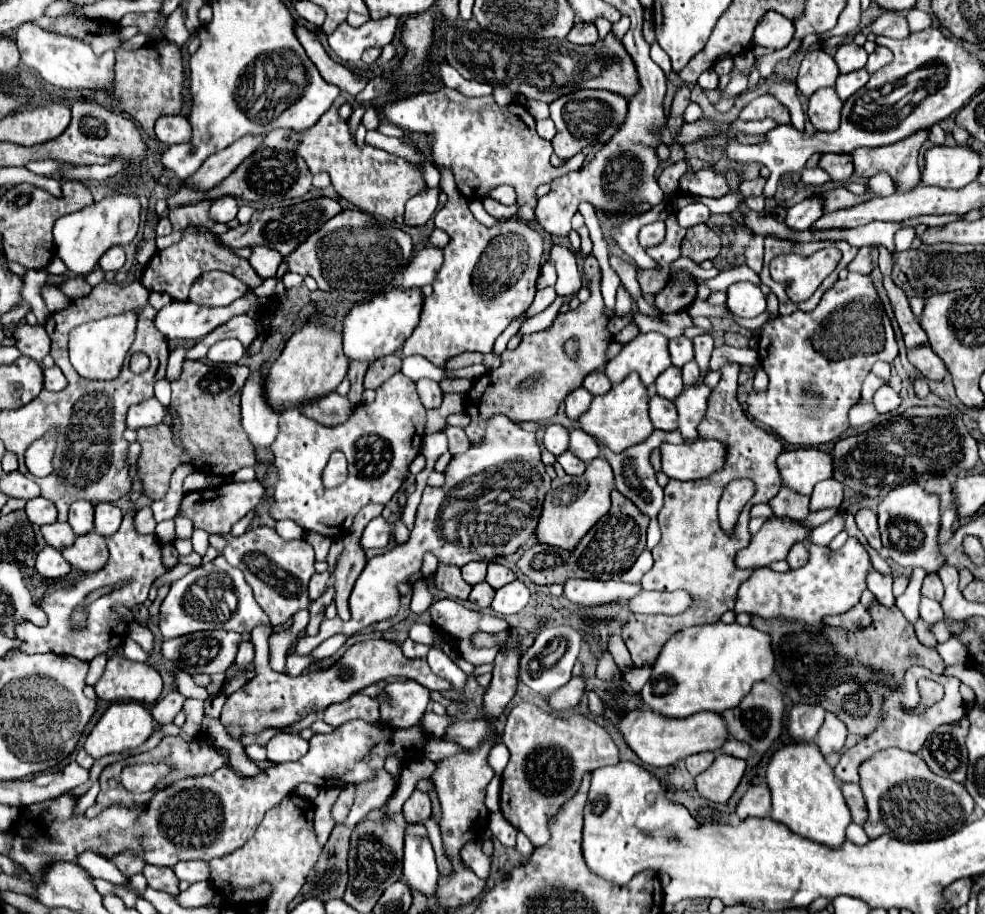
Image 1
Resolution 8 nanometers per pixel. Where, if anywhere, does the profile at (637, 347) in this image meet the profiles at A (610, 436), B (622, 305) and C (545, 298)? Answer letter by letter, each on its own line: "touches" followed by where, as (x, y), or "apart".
A: touches (639, 377)
B: apart
C: apart

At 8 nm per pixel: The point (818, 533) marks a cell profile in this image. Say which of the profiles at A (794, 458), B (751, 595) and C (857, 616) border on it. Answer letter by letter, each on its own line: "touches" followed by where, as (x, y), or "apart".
A: apart
B: touches (818, 544)
C: apart

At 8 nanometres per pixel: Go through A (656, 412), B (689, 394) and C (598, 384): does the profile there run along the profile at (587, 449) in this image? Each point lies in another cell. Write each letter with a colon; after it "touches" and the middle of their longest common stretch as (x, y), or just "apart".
A: apart
B: apart
C: apart

